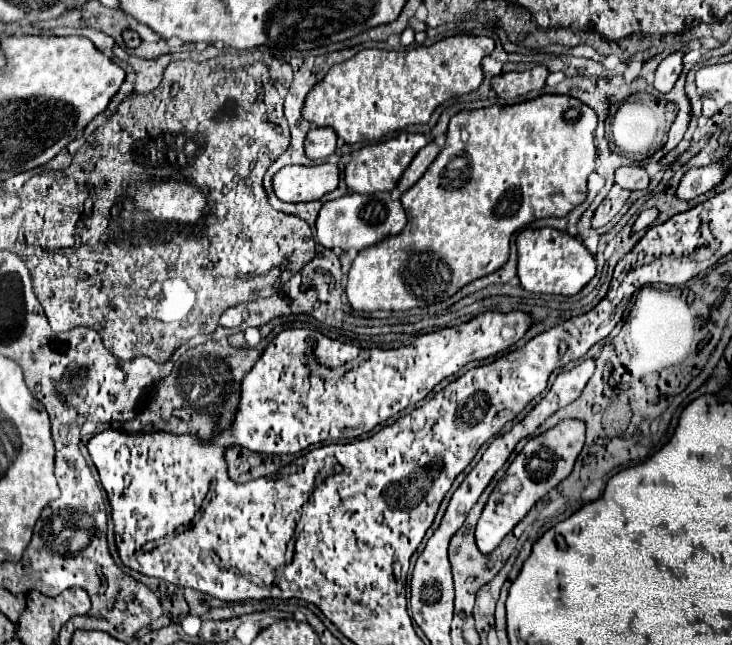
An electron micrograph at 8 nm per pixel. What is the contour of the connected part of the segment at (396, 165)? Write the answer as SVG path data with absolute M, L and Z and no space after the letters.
M402 132L386 142L370 144L360 150L354 150L350 156L350 162L346 164L344 170L344 180L348 188L356 194L374 194L374 192L392 192L396 188L398 178L402 172L408 168L412 158L418 154L420 148L428 144L424 134L412 134L412 132Z

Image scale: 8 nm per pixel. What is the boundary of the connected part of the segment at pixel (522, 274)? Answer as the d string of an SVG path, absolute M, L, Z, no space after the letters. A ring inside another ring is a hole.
M526 228L516 238L518 278L524 290L534 294L578 294L596 274L596 260L588 248L568 232L556 228Z

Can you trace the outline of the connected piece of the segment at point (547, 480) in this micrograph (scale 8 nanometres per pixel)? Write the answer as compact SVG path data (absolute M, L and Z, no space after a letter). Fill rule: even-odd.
M564 420L552 430L528 440L528 444L514 458L514 462L510 464L504 476L514 484L506 484L502 480L494 488L476 524L476 546L482 554L494 552L500 546L500 542L506 538L506 534L510 534L512 528L530 512L530 508L552 488L556 488L564 478L570 476L582 446L584 446L584 422L580 420Z

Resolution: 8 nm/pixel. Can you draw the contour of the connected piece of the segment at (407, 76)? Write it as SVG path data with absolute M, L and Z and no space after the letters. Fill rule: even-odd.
M458 34L444 38L432 46L419 46L411 50L362 50L354 58L334 64L328 74L314 84L308 92L302 116L314 126L330 126L346 142L374 142L382 136L402 130L412 124L426 124L432 112L446 100L454 96L464 96L482 84L482 58L494 50L494 40L488 36Z

